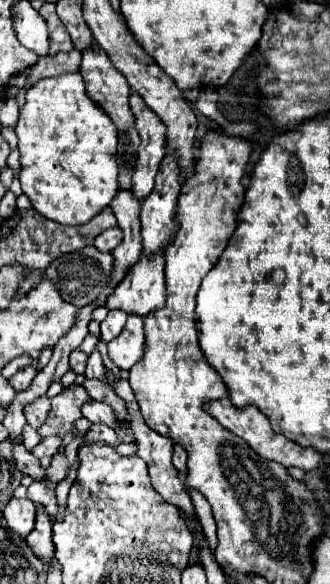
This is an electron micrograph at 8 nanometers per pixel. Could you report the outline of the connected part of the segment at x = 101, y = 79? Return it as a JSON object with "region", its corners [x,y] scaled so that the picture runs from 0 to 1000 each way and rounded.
{"region":[[[267,82],[248,96],[242,127],[261,144],[267,164],[333,199],[364,226],[406,219],[406,195],[388,182],[394,147],[370,123],[327,103],[309,82]]]}

